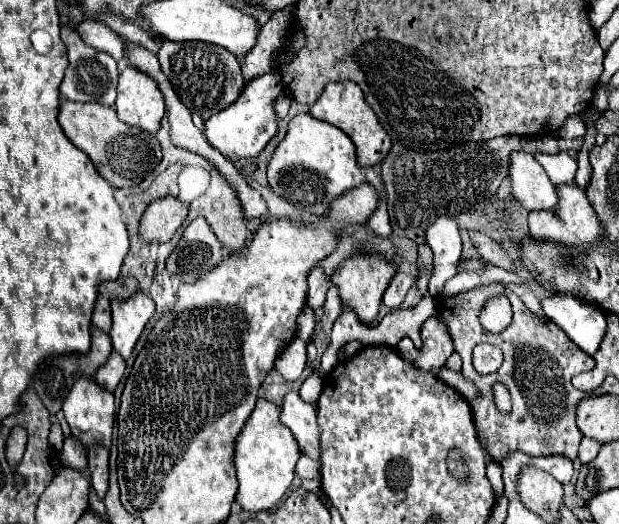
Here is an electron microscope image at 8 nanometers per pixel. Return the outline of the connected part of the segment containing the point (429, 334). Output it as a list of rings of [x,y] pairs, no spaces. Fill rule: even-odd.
[[[437,314],[421,324],[421,342],[423,348],[417,350],[409,338],[403,338],[397,344],[397,350],[413,366],[437,374],[453,354],[453,340],[449,338],[449,330],[445,330],[445,322],[441,322]]]

